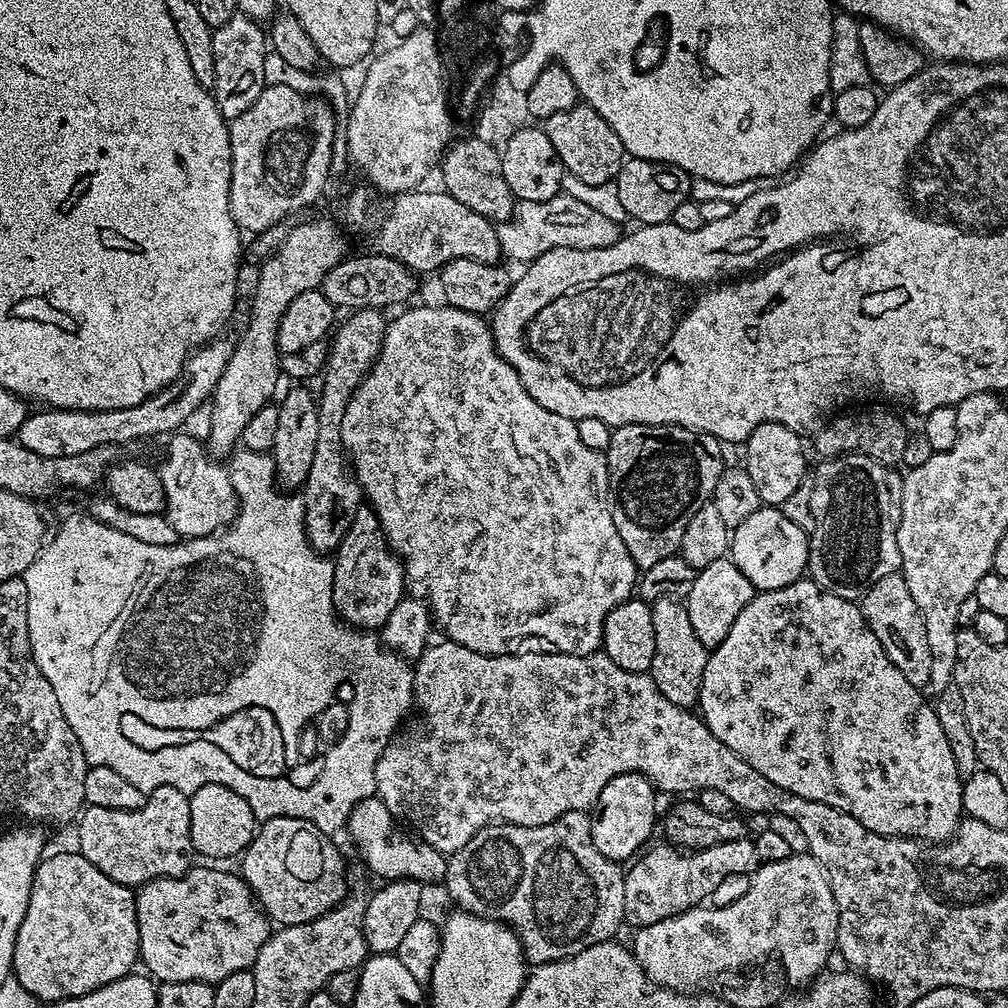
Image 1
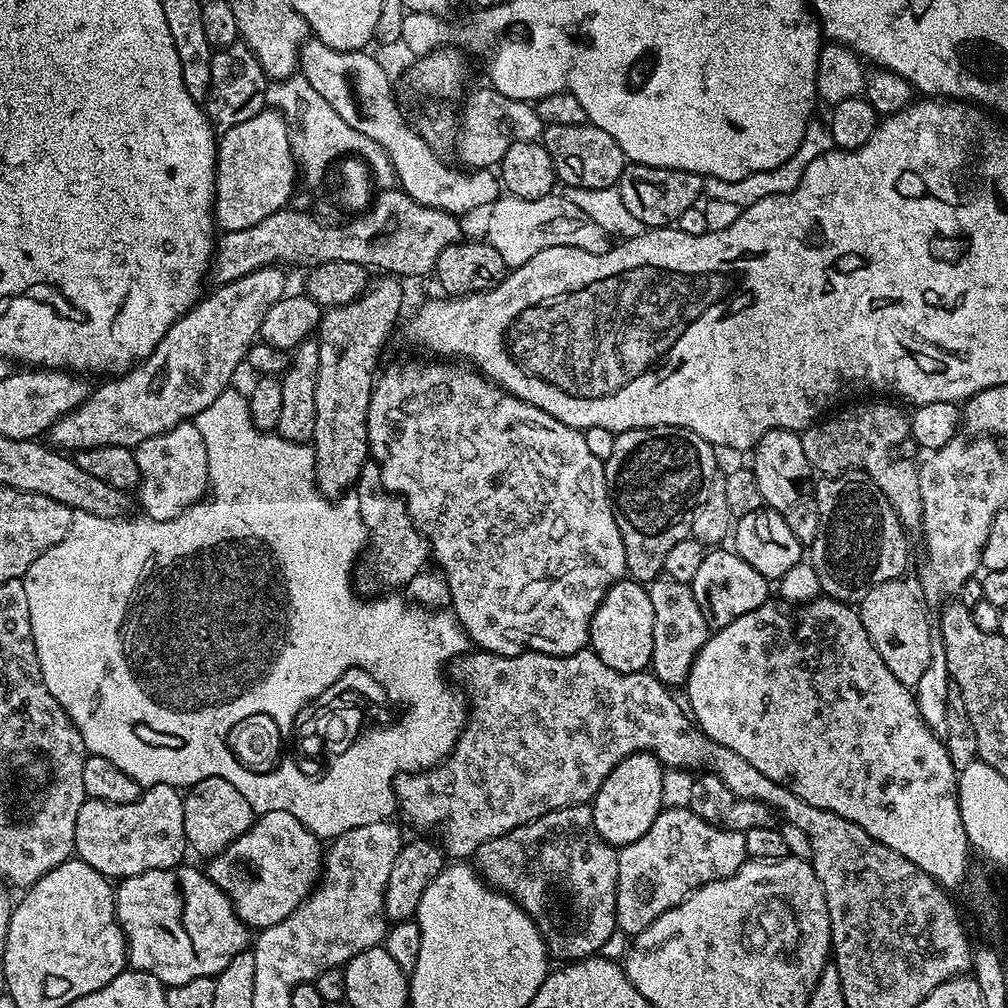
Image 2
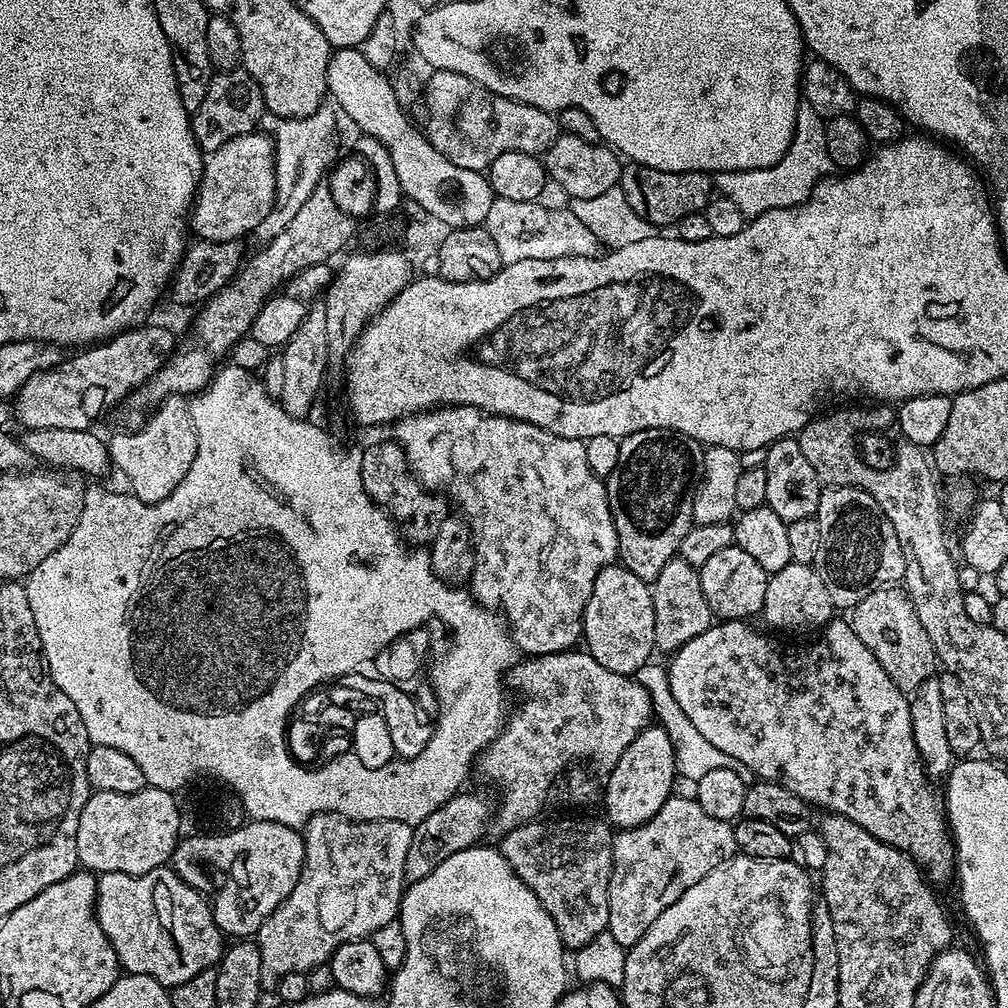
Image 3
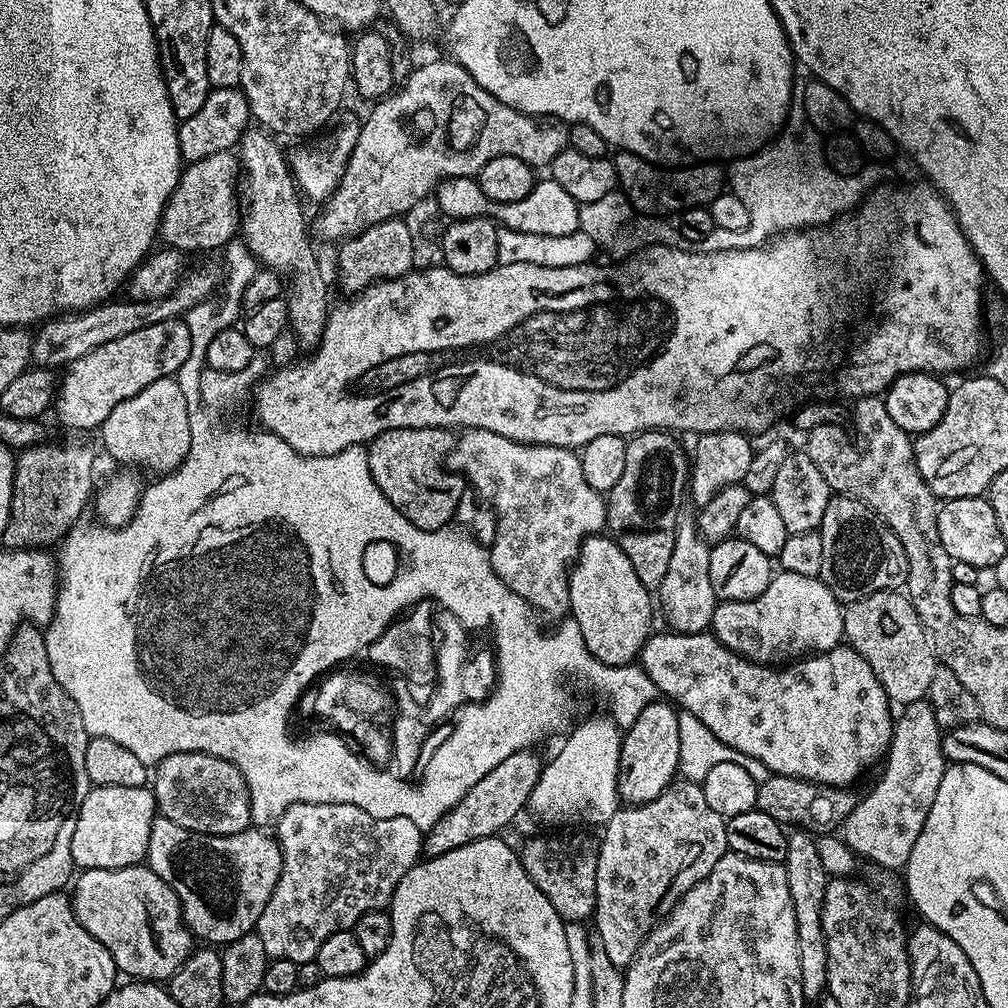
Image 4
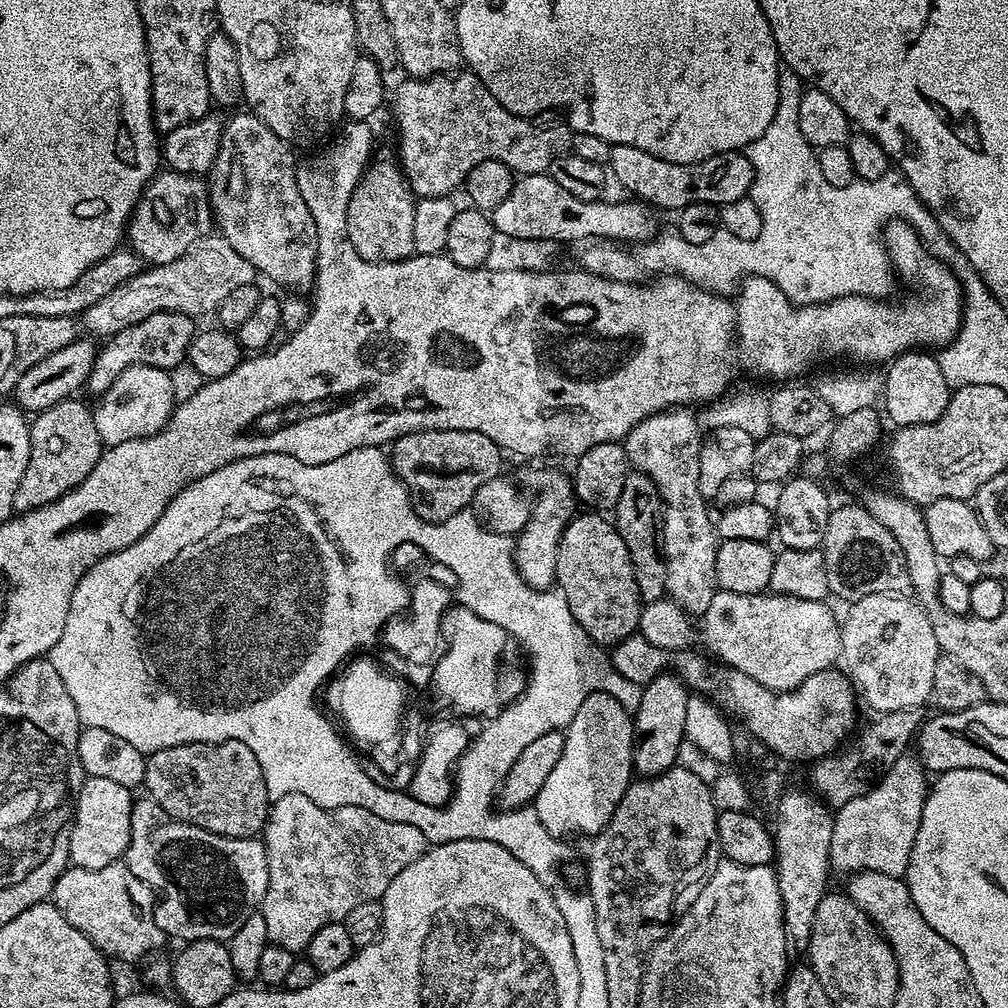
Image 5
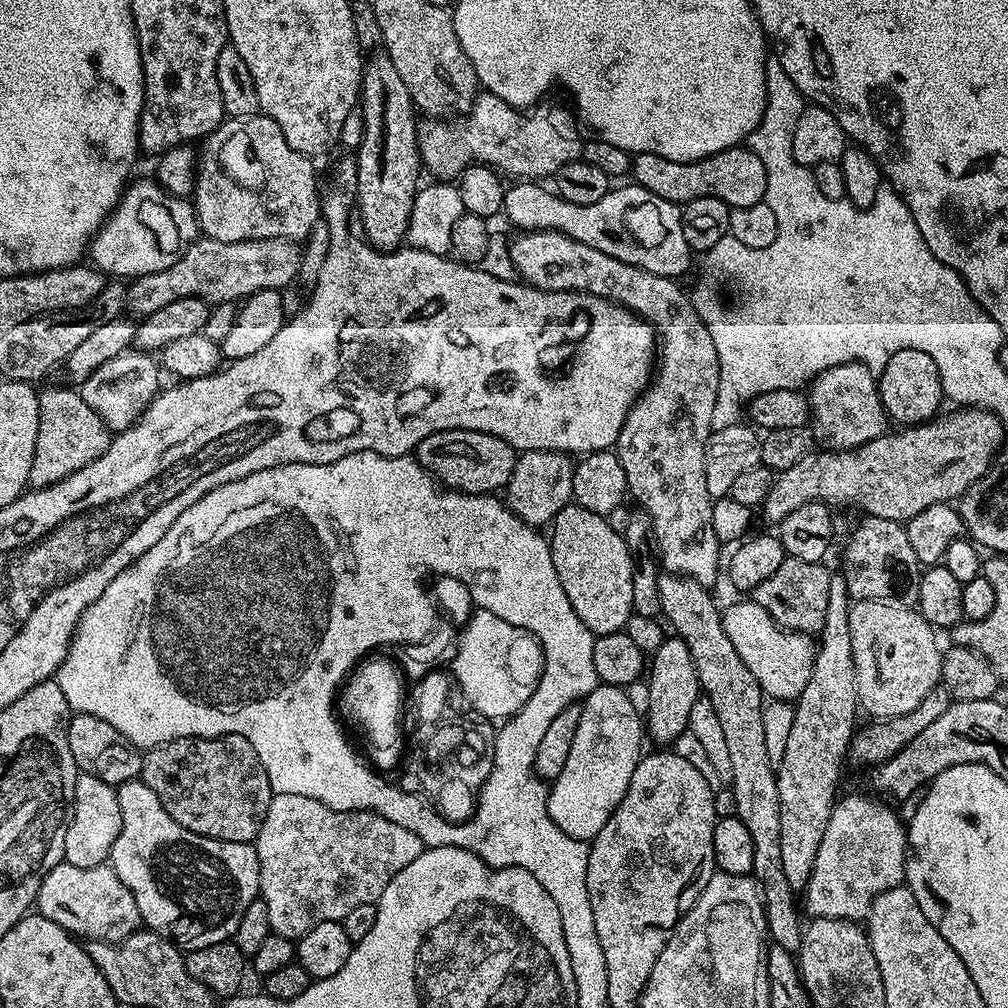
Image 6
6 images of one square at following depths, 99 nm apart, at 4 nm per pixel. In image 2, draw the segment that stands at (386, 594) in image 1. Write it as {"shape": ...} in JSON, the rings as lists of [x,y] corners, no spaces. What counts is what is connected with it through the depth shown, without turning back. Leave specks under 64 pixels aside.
{"shape":[[[369,458],[363,466],[360,467],[360,477],[356,479],[354,485],[354,494],[358,498],[358,510],[362,514],[362,522],[368,531],[368,542],[366,545],[366,560],[372,563],[372,572],[376,575],[376,580],[381,584],[384,590],[400,590],[404,585],[410,582],[419,572],[425,571],[426,565],[430,560],[430,549],[428,540],[414,526],[410,518],[407,506],[404,505],[404,499],[396,496],[386,486],[380,477],[380,468],[376,461]]]}

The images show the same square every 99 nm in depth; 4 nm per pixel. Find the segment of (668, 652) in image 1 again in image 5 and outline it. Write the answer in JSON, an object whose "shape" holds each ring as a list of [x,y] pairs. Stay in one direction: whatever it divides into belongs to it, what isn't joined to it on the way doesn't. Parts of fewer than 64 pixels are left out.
{"shape":[[[687,407],[674,408],[666,412],[656,412],[650,418],[638,422],[630,430],[622,443],[628,451],[629,465],[635,471],[647,474],[655,482],[664,503],[664,526],[662,547],[666,562],[666,586],[668,596],[692,618],[700,618],[709,609],[710,600],[718,591],[716,583],[716,559],[718,558],[718,537],[714,516],[708,513],[709,501],[705,500],[702,490],[698,490],[698,458],[702,443],[702,424],[691,416]]]}

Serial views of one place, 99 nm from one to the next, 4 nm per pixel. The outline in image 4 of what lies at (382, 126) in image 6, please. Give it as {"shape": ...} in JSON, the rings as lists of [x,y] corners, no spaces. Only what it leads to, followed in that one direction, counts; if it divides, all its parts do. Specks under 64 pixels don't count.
{"shape":[[[404,218],[378,222],[356,236],[349,236],[339,245],[340,253],[336,264],[340,267],[340,284],[348,294],[359,294],[377,280],[393,280],[413,271],[416,248],[412,245],[413,232],[409,230]]]}

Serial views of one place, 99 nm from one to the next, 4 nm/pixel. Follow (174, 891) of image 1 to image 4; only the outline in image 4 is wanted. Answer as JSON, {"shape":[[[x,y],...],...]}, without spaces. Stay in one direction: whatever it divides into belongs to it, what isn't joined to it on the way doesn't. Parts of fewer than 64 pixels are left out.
{"shape":[[[143,863],[125,868],[86,868],[75,877],[75,884],[76,889],[70,892],[70,899],[78,922],[82,922],[84,929],[110,950],[110,958],[114,958],[123,975],[124,972],[128,975],[125,977],[140,982],[167,982],[194,951],[194,937],[184,922],[179,898],[170,885],[154,874],[152,868]]]}

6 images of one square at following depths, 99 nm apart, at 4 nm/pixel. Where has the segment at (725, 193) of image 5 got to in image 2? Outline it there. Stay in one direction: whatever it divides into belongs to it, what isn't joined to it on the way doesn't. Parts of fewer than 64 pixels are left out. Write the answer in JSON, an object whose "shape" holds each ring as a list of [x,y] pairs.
{"shape":[[[631,162],[625,163],[618,187],[626,209],[644,224],[645,229],[667,228],[675,225],[676,220],[682,218],[685,210],[697,207],[701,203],[706,192],[704,177],[699,176],[697,172]]]}

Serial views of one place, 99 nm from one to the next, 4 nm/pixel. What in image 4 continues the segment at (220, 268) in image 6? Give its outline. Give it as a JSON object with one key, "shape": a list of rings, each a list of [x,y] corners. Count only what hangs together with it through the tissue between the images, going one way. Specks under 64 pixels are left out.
{"shape":[[[204,268],[193,276],[192,273],[185,275],[180,285],[161,300],[116,298],[111,302],[97,304],[94,308],[85,308],[82,312],[57,314],[35,329],[30,349],[31,359],[37,365],[53,370],[58,368],[58,364],[73,364],[78,358],[82,358],[82,354],[90,354],[90,350],[98,350],[98,346],[106,346],[106,342],[114,342],[114,338],[122,338],[122,334],[134,334],[134,330],[142,330],[142,326],[154,326],[154,322],[183,317],[196,303],[202,303],[211,297],[217,288],[215,270]]]}

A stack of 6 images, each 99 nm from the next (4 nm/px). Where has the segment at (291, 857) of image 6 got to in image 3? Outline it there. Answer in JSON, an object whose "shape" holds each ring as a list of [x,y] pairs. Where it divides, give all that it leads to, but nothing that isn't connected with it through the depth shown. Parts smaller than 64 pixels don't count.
{"shape":[[[319,812],[316,816],[311,816],[307,824],[302,829],[304,838],[304,865],[298,874],[298,882],[294,882],[294,890],[290,890],[290,894],[286,898],[286,902],[282,902],[282,906],[278,906],[278,910],[274,910],[274,914],[270,914],[270,918],[266,918],[266,922],[262,922],[262,926],[255,934],[256,945],[262,954],[262,982],[264,988],[268,990],[275,989],[276,985],[286,974],[294,974],[295,972],[309,972],[312,968],[317,968],[320,964],[326,964],[332,959],[334,950],[338,950],[338,946],[342,946],[351,940],[367,940],[382,930],[382,926],[386,926],[386,922],[394,922],[400,914],[400,903],[404,897],[404,889],[406,881],[406,854],[410,851],[410,838],[412,837],[413,825],[406,822],[398,822],[397,820],[351,820],[345,816],[339,816],[336,812]]]}

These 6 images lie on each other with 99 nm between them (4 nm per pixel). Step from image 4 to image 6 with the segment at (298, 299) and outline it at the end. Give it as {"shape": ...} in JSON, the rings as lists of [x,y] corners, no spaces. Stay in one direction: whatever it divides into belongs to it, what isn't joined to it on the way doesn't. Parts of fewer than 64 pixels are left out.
{"shape":[[[263,114],[228,118],[206,137],[203,144],[204,149],[198,152],[196,191],[190,199],[196,210],[199,231],[207,239],[218,242],[270,238],[300,242],[305,239],[315,220],[321,217],[316,168],[312,165],[315,163],[282,138],[278,122]]]}

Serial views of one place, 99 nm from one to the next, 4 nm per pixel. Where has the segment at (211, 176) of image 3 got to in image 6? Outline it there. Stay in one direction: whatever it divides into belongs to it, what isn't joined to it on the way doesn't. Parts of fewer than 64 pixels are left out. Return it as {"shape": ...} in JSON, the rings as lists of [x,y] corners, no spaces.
{"shape":[[[133,179],[125,187],[120,200],[109,213],[108,219],[100,225],[100,229],[96,231],[96,235],[90,241],[91,263],[105,274],[113,272],[116,276],[135,278],[154,274],[158,270],[166,270],[170,266],[174,266],[174,262],[198,238],[196,210],[191,199],[171,196],[163,186],[156,183],[155,179],[135,180]]]}

